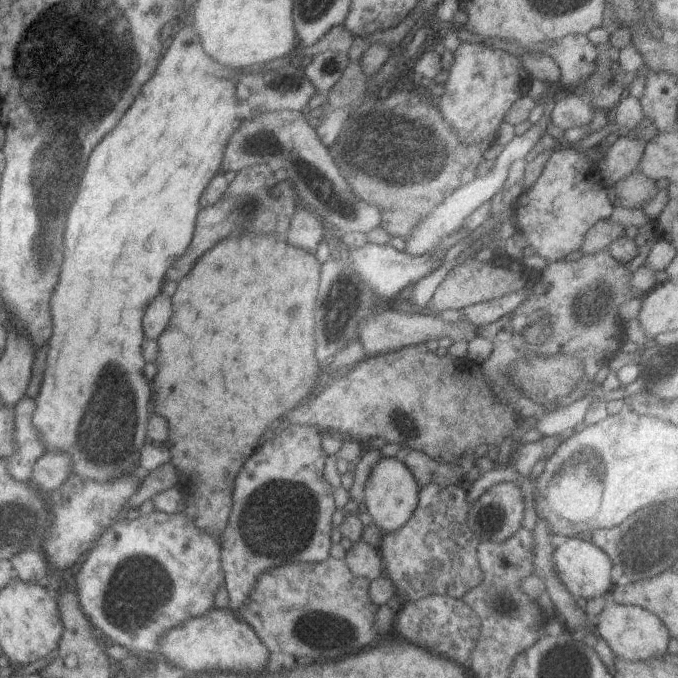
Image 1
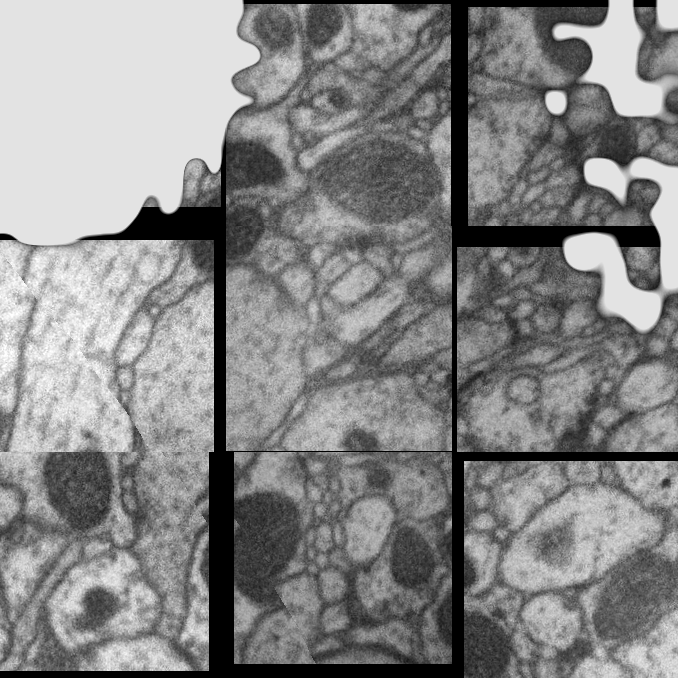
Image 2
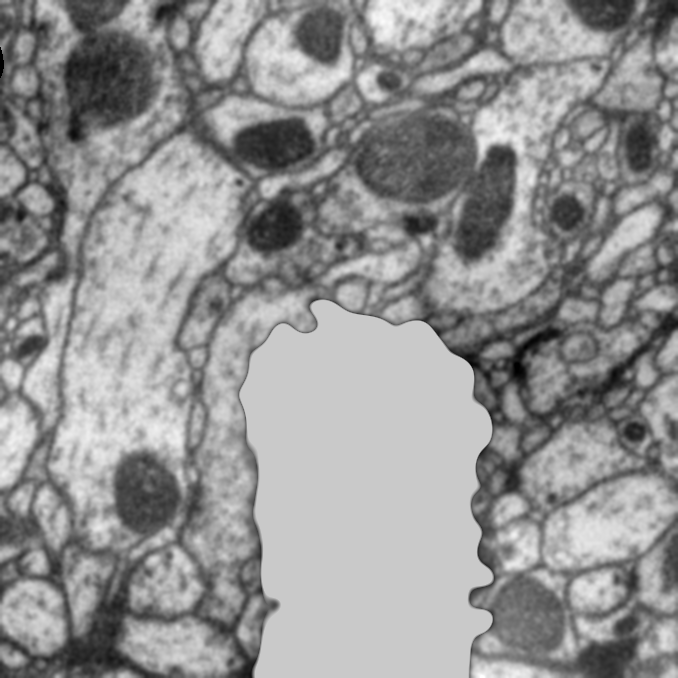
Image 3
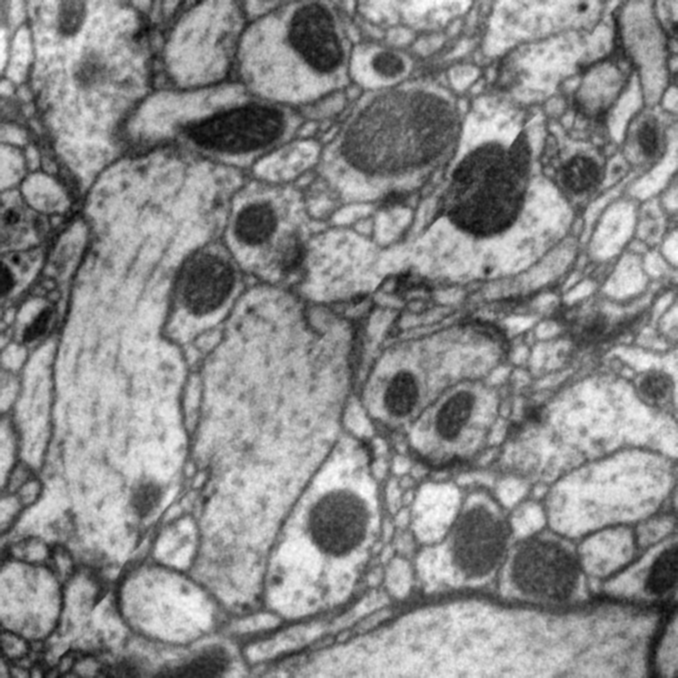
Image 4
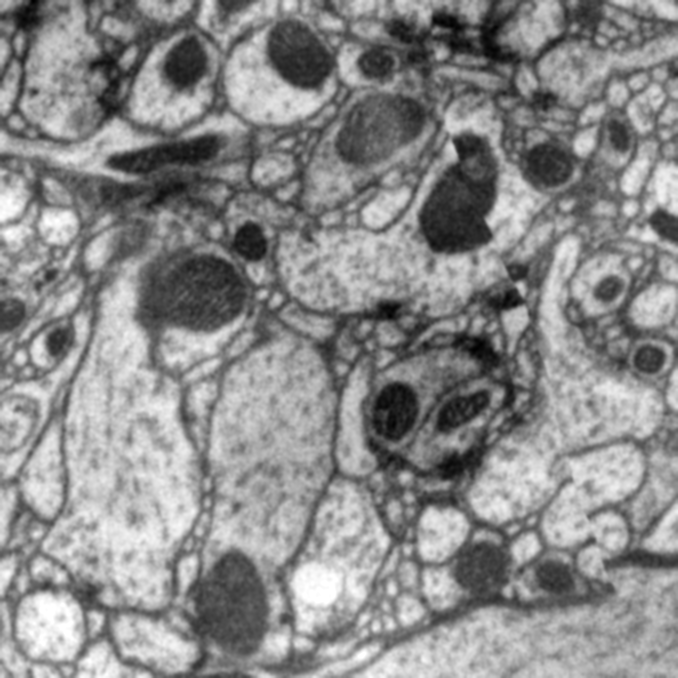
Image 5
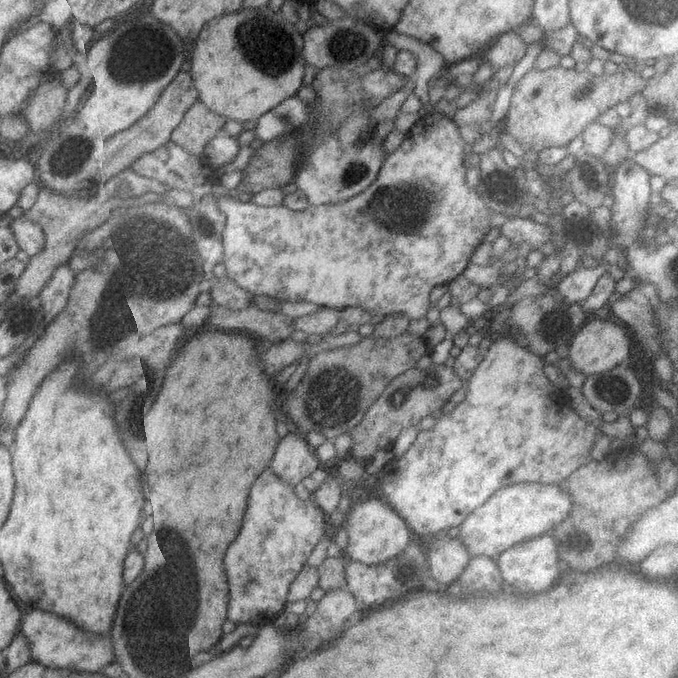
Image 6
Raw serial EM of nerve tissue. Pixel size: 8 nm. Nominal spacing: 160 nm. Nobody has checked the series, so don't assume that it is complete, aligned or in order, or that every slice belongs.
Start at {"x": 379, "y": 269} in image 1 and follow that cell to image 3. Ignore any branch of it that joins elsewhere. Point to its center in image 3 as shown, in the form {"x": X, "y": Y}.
{"x": 399, "y": 263}

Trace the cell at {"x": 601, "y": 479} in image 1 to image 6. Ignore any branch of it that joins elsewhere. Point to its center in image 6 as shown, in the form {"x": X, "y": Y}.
{"x": 525, "y": 511}

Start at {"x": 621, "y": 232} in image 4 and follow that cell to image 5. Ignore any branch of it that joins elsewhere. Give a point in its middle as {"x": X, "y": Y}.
{"x": 576, "y": 398}

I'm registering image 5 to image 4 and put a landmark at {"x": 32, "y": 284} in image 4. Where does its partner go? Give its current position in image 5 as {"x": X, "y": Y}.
{"x": 37, "y": 313}

